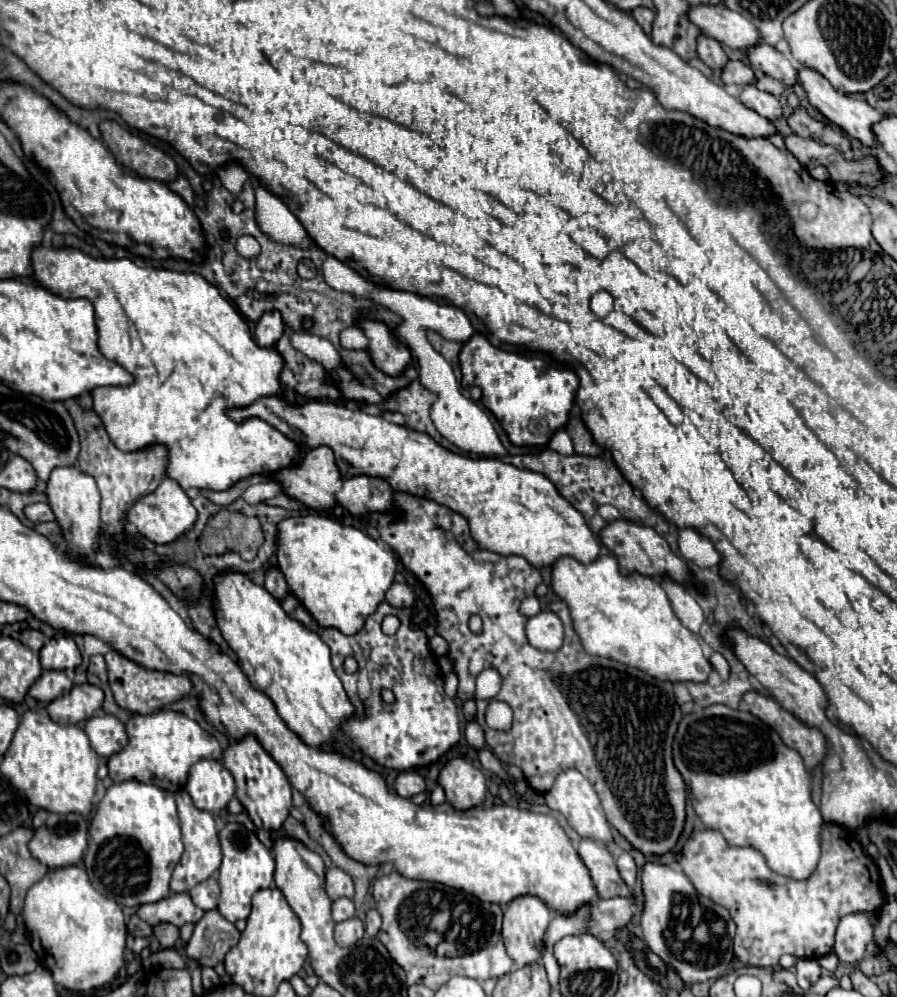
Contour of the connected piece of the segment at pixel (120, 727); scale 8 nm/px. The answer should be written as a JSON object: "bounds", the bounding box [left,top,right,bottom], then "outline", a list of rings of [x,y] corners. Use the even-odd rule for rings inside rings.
{"bounds":[84,716,126,758],"outline":[[[94,716],[86,722],[84,732],[90,738],[92,750],[100,758],[110,758],[114,752],[122,752],[126,746],[126,728],[116,716]]]}

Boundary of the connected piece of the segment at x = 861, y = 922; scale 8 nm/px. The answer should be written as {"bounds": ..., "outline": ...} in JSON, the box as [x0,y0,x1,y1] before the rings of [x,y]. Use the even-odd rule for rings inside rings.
{"bounds":[834,914,878,964],"outline":[[[848,914],[840,920],[834,942],[834,952],[840,958],[840,962],[856,964],[862,960],[866,946],[874,936],[876,924],[878,920],[872,922],[864,914]]]}

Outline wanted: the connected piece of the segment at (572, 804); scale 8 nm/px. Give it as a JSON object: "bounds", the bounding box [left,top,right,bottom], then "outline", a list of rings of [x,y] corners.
{"bounds":[544,770,612,842],"outline":[[[564,770],[550,792],[544,794],[546,798],[546,806],[552,808],[552,810],[558,810],[566,816],[568,824],[582,836],[582,838],[588,838],[588,840],[596,840],[596,842],[612,842],[612,826],[604,814],[604,808],[598,800],[598,794],[594,790],[594,786],[578,772],[578,770]]]}

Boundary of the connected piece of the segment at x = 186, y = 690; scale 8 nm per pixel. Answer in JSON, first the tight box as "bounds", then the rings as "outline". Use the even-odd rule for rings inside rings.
{"bounds":[104,650,194,714],"outline":[[[110,650],[104,658],[106,658],[106,664],[108,664],[110,688],[114,692],[118,706],[122,706],[124,710],[130,710],[130,712],[136,712],[136,714],[148,714],[152,710],[160,710],[160,708],[164,708],[172,702],[182,700],[184,696],[188,696],[194,690],[188,676],[176,676],[176,674],[170,674],[170,672],[148,670],[148,668],[136,664],[134,660],[122,656],[116,650]]]}

